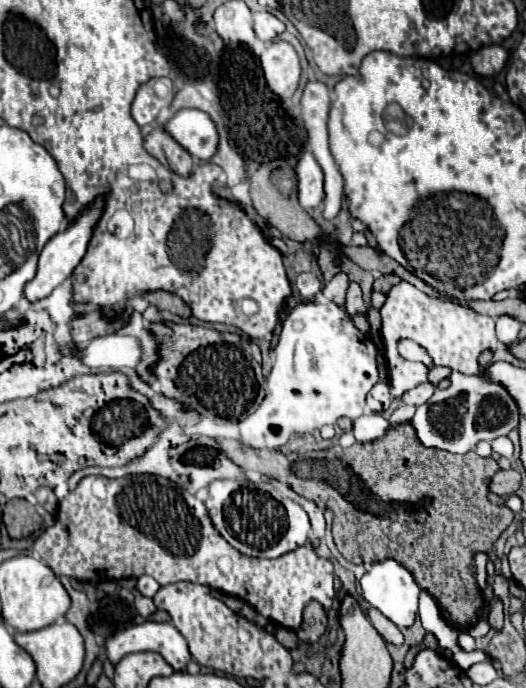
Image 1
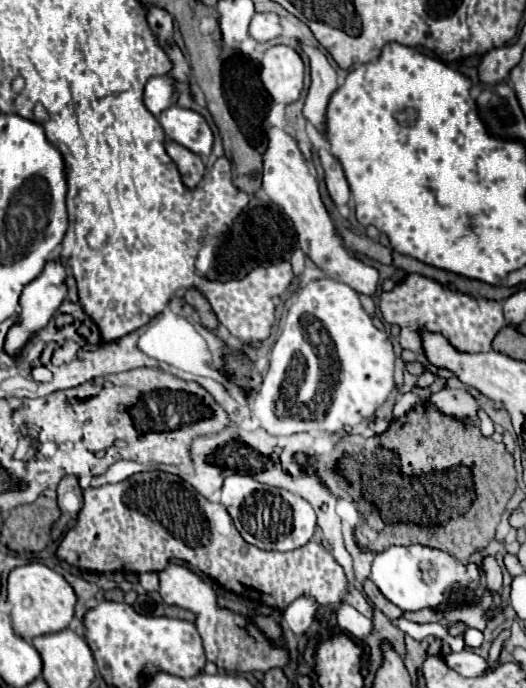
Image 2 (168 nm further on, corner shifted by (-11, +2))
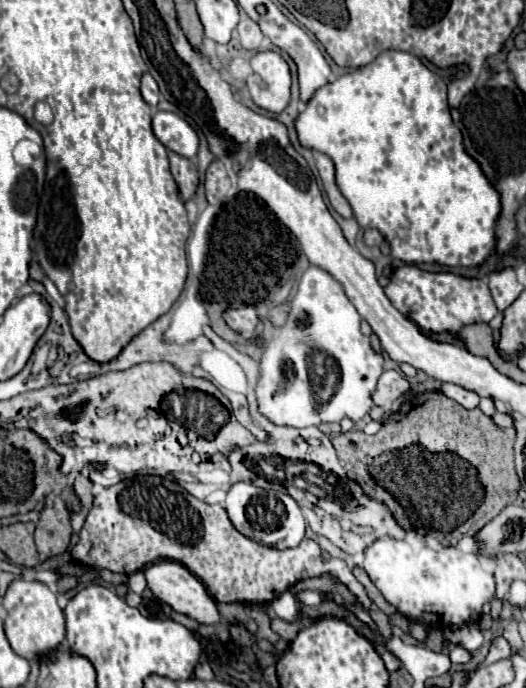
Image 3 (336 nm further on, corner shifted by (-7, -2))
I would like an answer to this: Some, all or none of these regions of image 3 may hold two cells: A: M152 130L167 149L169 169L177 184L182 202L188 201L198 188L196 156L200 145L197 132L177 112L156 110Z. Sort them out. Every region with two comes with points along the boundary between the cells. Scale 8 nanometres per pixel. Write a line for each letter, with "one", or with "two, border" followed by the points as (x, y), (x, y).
A: two, border (167, 150), (173, 150), (195, 161)

